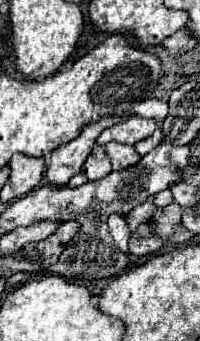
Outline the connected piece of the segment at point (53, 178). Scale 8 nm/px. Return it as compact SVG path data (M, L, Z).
M105 117L97 123L91 123L83 129L83 133L77 139L57 147L51 153L51 163L47 167L47 183L53 187L65 187L69 183L69 179L79 173L79 169L85 163L85 159L89 157L89 149L95 145L95 139L99 137L99 133L103 129L107 129L109 125L115 125L119 119L121 117Z

